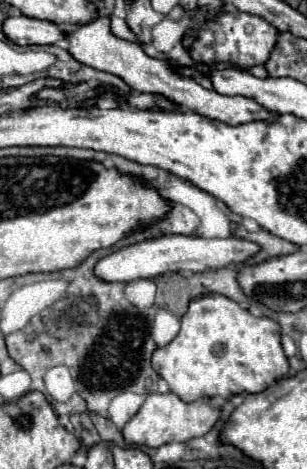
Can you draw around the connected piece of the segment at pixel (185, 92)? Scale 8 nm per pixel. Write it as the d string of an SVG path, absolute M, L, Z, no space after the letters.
M99 17L93 23L87 23L77 31L69 31L67 39L69 39L69 53L77 61L81 61L89 67L119 75L129 87L133 87L141 93L165 95L169 101L173 101L175 105L179 105L187 111L193 111L193 113L199 113L199 115L205 115L209 119L217 119L217 121L229 123L229 125L241 125L241 123L251 123L251 121L275 121L279 117L279 113L261 107L253 99L247 99L241 95L225 97L213 89L211 91L203 89L195 79L181 77L179 73L169 69L165 59L153 59L153 57L145 55L145 51L137 43L115 37L109 29L109 17Z

